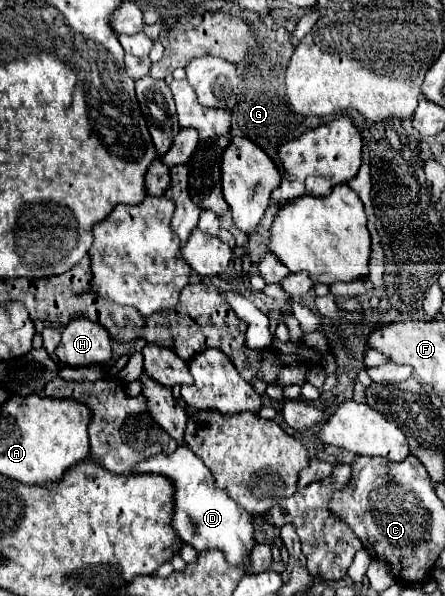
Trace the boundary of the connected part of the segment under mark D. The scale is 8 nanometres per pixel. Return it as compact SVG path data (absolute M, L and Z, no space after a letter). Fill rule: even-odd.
M179 445L171 455L161 451L147 459L137 461L133 465L135 473L157 473L167 477L173 483L173 519L171 527L181 537L181 541L189 543L197 551L201 549L221 549L231 565L243 563L247 559L249 549L253 547L253 519L241 505L237 505L225 491L213 485L213 475L203 465L199 457L185 445Z

